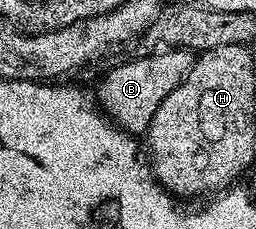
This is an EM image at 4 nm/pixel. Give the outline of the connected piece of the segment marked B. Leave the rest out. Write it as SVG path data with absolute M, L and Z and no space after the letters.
M173 48L155 56L135 55L134 60L118 64L98 84L96 103L117 127L131 134L145 133L152 122L152 114L160 110L160 102L184 82L188 70L192 70L196 56L185 48Z

